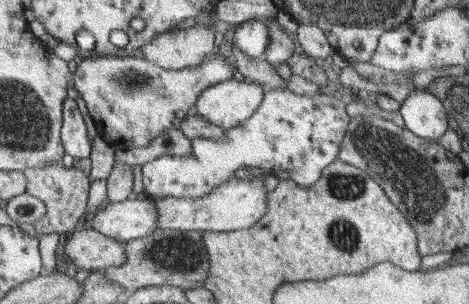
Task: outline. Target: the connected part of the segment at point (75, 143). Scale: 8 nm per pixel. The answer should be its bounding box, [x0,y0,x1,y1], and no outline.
[62,97,92,159]

